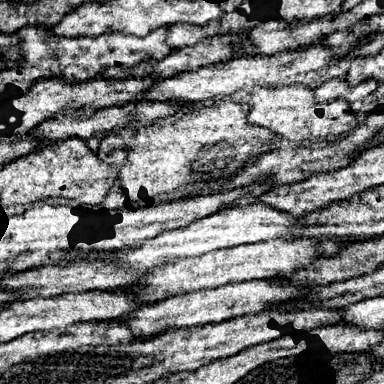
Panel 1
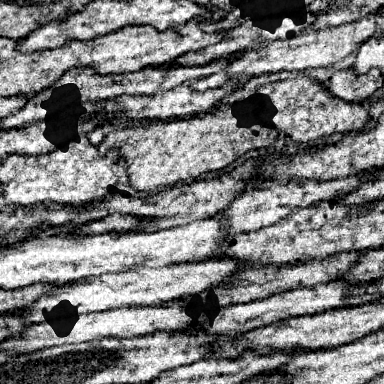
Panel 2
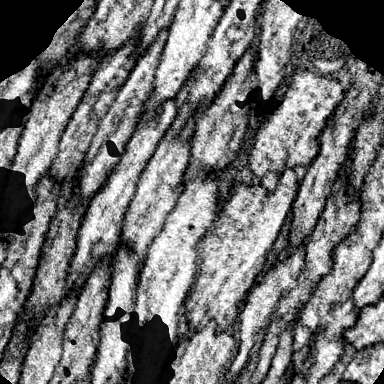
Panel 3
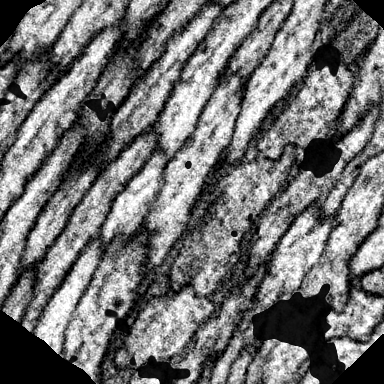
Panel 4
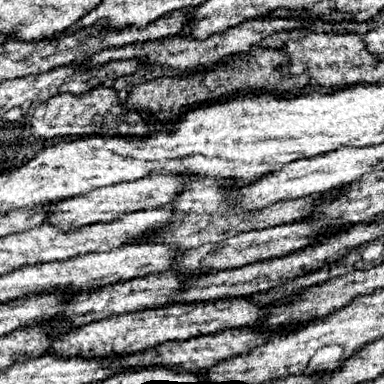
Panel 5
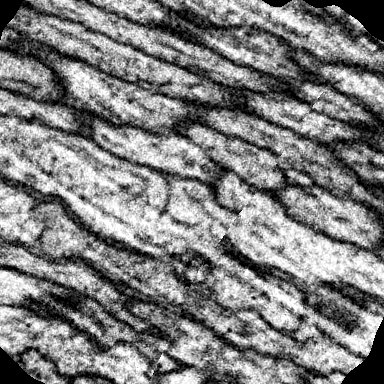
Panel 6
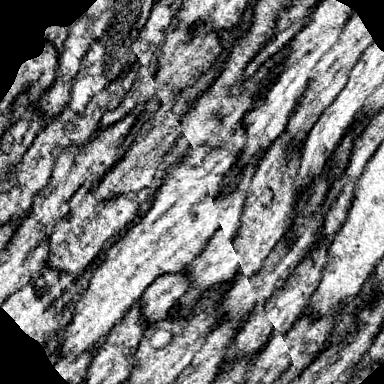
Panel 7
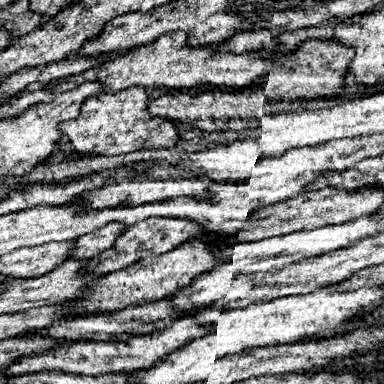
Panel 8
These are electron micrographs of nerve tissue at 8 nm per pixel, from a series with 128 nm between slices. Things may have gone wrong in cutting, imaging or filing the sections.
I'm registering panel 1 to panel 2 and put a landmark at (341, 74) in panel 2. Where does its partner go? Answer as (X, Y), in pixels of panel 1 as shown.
(342, 72)

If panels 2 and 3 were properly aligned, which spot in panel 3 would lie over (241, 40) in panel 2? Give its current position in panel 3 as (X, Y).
(286, 338)

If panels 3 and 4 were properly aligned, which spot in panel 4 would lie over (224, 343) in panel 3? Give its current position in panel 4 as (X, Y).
(204, 299)

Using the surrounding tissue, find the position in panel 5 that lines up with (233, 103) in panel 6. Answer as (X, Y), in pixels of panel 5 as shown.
(220, 275)

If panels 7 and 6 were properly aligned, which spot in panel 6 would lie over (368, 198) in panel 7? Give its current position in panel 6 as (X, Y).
(154, 23)

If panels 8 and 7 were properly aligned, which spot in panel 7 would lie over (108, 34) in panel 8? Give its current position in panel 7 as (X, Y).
(28, 153)

